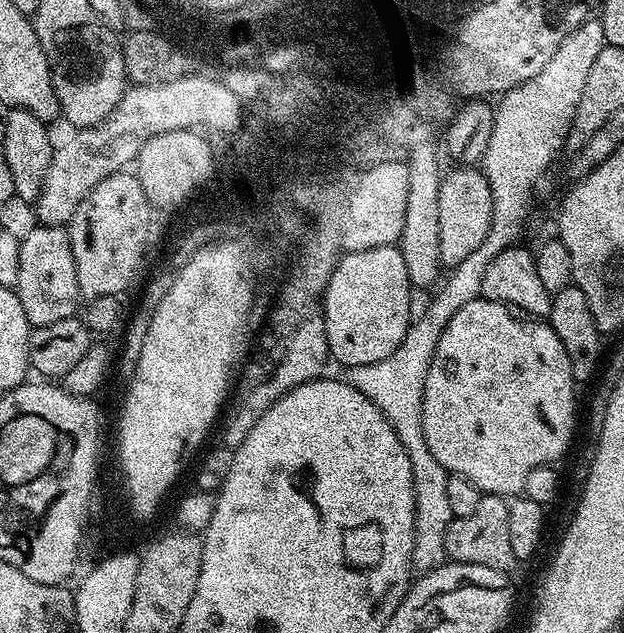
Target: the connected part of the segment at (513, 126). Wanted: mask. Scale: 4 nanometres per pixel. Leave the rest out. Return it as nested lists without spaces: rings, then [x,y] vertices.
[[[590,19],[563,39],[551,63],[547,63],[535,79],[527,79],[527,83],[500,98],[501,106],[498,104],[493,114],[491,139],[483,158],[483,172],[491,187],[493,200],[493,222],[487,239],[479,243],[479,247],[463,259],[463,263],[452,266],[450,273],[453,274],[445,282],[440,282],[441,290],[430,299],[429,306],[410,320],[399,347],[395,347],[387,359],[379,359],[379,363],[350,365],[344,370],[345,382],[355,387],[355,391],[363,391],[363,395],[367,395],[367,399],[383,411],[395,435],[399,435],[399,443],[403,443],[403,451],[407,451],[407,459],[411,459],[415,491],[415,531],[411,551],[414,574],[429,573],[446,564],[445,536],[454,518],[447,496],[450,473],[439,459],[435,459],[435,455],[431,455],[431,447],[427,447],[427,439],[423,439],[423,387],[427,383],[427,367],[431,367],[435,347],[447,323],[451,323],[451,315],[455,315],[459,307],[467,307],[467,303],[481,297],[483,271],[487,271],[487,263],[520,238],[517,236],[533,205],[533,188],[556,159],[561,145],[563,149],[566,144],[579,107],[579,95],[583,95],[583,86],[587,83],[587,74],[605,46],[600,20]]]

